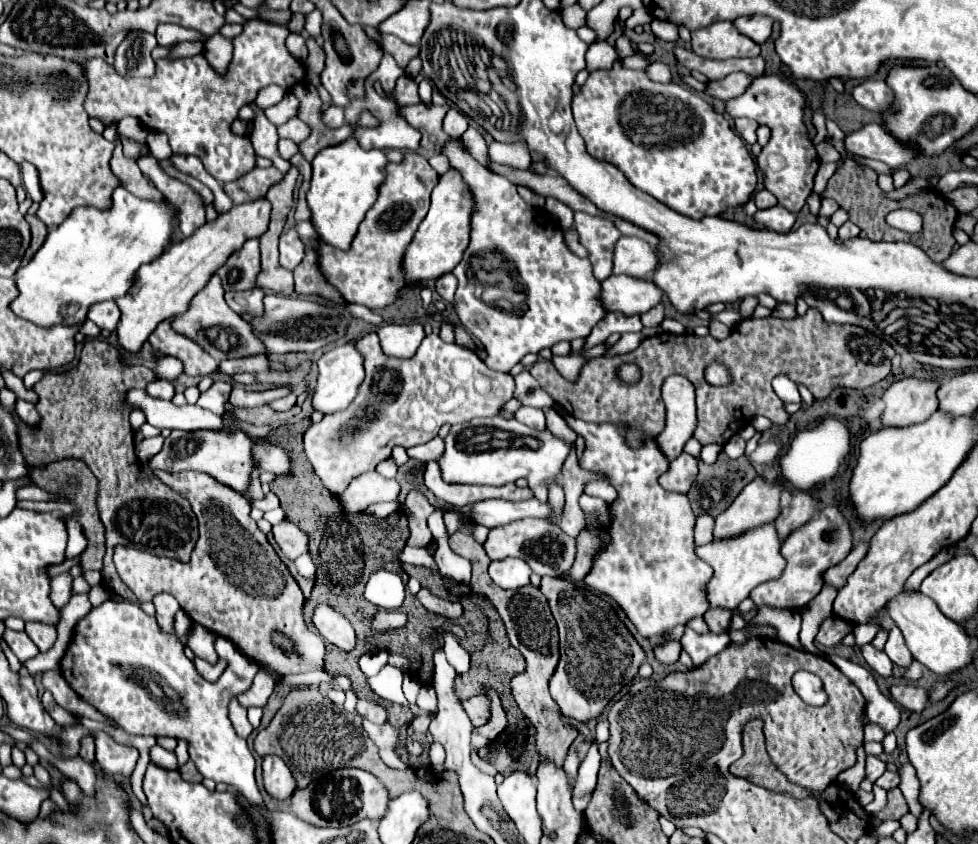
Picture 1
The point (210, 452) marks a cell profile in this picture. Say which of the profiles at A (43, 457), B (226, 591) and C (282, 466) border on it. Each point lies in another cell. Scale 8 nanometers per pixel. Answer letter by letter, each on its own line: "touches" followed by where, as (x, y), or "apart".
A: touches (144, 472)
B: touches (203, 472)
C: touches (252, 455)

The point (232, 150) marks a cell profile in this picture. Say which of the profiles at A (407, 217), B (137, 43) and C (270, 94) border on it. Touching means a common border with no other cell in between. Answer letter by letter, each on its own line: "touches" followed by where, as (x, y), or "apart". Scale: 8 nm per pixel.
A: apart
B: touches (134, 77)
C: touches (268, 86)

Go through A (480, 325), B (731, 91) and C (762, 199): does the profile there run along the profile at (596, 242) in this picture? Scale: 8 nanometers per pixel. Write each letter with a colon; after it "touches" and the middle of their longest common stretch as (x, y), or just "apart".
A: touches (592, 270)
B: apart
C: apart

